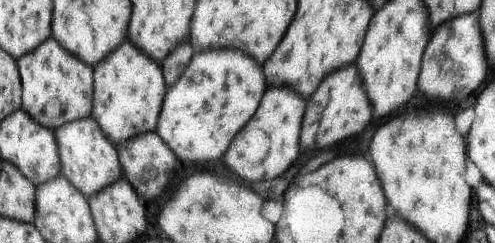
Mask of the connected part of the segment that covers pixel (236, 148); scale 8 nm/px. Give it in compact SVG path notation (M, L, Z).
M268 86L256 116L238 131L228 150L224 152L222 162L241 178L252 182L282 176L300 154L300 122L304 110L306 100L300 94L288 90L288 86Z

